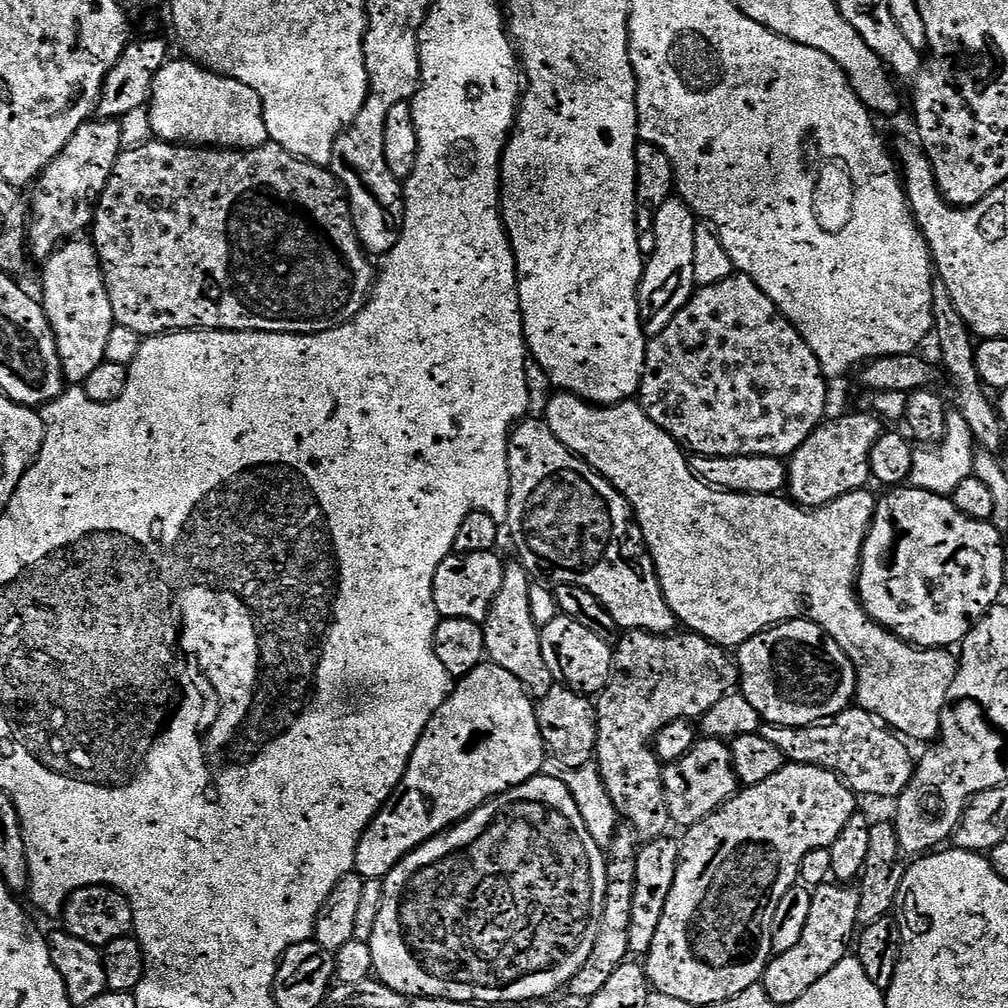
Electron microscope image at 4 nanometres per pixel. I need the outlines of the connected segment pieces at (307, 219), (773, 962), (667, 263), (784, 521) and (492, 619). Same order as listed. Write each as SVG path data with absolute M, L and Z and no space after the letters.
M151 139L148 143L121 151L108 179L106 190L94 204L90 229L91 243L96 245L100 269L106 282L110 306L117 324L134 330L141 338L163 336L165 332L289 332L312 336L315 332L334 330L349 324L368 305L374 287L374 268L369 253L360 245L354 230L352 211L344 189L327 167L300 160L271 142L247 150L202 148L187 144L170 144L167 140Z
M836 882L823 884L813 891L810 918L806 922L806 930L802 930L798 946L773 955L764 971L762 986L773 1005L790 1006L798 1002L798 998L802 998L802 994L806 994L806 990L818 982L818 978L826 978L826 974L830 974L830 970L834 970L834 966L849 955L850 945L858 932L859 897L860 893L855 887L841 886Z
M673 198L662 202L662 210L654 218L654 254L647 257L644 276L640 280L640 321L645 337L662 334L674 314L686 306L686 302L696 291L698 285L694 278L694 234L698 217L685 200Z
M557 391L556 397L548 404L548 416L546 423L548 428L575 456L579 456L602 478L610 481L614 487L626 498L626 502L632 508L632 514L636 518L637 526L644 535L644 545L648 548L648 553L652 556L652 561L656 567L656 573L662 586L662 594L670 606L670 610L676 616L681 625L684 624L689 633L706 638L712 644L718 644L725 650L739 649L741 644L745 644L750 638L754 638L759 632L764 632L768 628L775 628L777 624L784 624L787 620L809 620L814 622L850 658L850 662L856 668L856 698L855 703L866 711L871 712L877 720L883 722L891 731L901 737L912 740L928 740L932 742L939 737L940 723L942 714L948 706L948 695L950 694L950 682L954 682L958 660L951 651L942 648L917 648L915 644L907 644L904 640L899 640L893 632L877 624L868 616L868 611L860 604L860 593L858 591L858 577L860 574L860 555L864 549L864 543L868 537L868 528L872 524L872 519L876 513L877 497L871 496L868 490L851 492L834 502L830 502L821 508L807 509L792 503L791 499L783 495L774 496L751 496L741 492L721 492L718 488L711 488L706 481L701 480L692 470L689 457L685 449L676 443L674 437L666 434L645 414L643 408L636 402L625 402L611 406L601 406L590 404L586 400L581 400L579 396L573 396L570 392Z
M519 562L505 563L502 574L502 590L494 598L483 622L484 650L491 663L502 666L502 670L514 674L518 682L527 690L533 701L540 701L550 694L554 681L550 674L550 666L546 666L546 658L542 658L542 642L540 628L530 615L530 586L533 581L530 573Z

